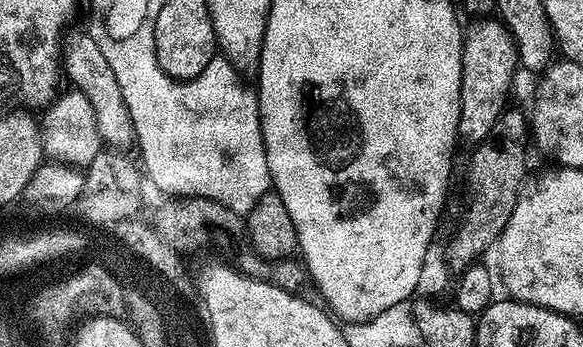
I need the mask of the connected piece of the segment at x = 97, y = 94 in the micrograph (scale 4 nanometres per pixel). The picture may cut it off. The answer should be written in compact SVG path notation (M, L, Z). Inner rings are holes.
M70 28L65 31L60 42L60 66L64 71L65 81L67 78L73 89L88 96L93 111L96 112L96 126L100 128L103 143L110 148L126 148L129 142L131 145L135 137L132 116L128 116L128 104L124 104L120 84L116 84L116 76L113 75L104 52L100 52L96 40L92 40L92 36L85 29Z

